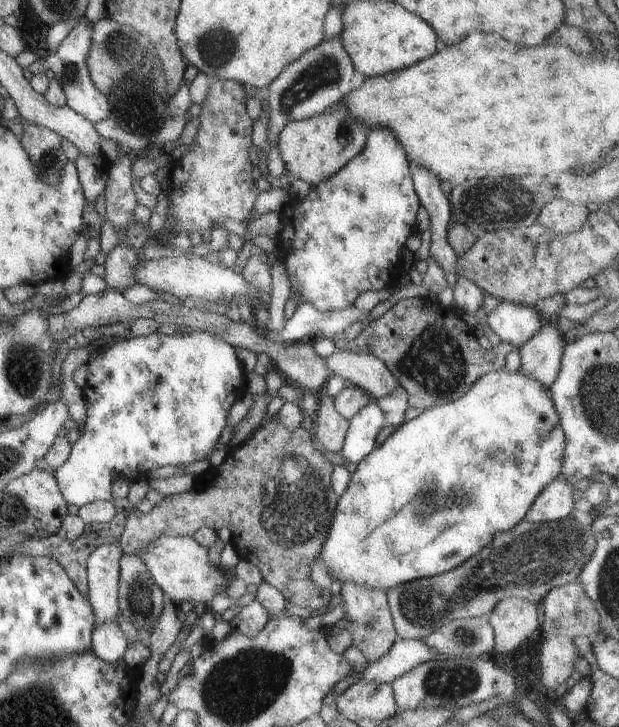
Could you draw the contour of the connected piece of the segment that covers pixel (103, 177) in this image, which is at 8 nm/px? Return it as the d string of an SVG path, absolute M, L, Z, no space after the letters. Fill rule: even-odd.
M102 152L97 156L90 157L80 154L75 166L79 173L79 180L86 201L96 202L100 194L105 192L112 166L111 162Z

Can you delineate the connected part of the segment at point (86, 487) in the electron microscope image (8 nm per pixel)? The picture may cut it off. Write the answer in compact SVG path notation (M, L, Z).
M194 329L192 334L190 333L185 336L180 333L169 336L156 332L150 334L150 336L126 337L125 340L106 349L104 353L98 355L96 358L90 358L90 372L88 372L86 384L82 388L87 401L86 427L82 432L80 439L73 444L68 461L64 462L60 468L53 472L53 476L56 478L61 494L68 504L73 504L80 508L87 503L99 499L113 501L113 480L111 477L111 470L116 470L119 477L124 477L126 480L134 482L140 480L140 478L150 470L158 469L159 467L186 467L187 465L196 464L197 462L202 463L203 459L210 460L215 450L215 446L218 443L224 428L227 426L229 413L233 403L237 400L238 396L244 394L247 389L246 371L241 360L239 360L236 355L236 349L236 347L225 342L216 333L210 333L209 331L203 331L202 329Z

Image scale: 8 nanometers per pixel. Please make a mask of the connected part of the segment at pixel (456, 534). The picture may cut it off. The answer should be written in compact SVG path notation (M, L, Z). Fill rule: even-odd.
M504 369L484 374L472 384L470 390L461 398L444 405L431 407L422 411L420 416L414 420L406 421L395 430L384 444L378 445L371 454L368 454L358 463L356 472L351 474L350 485L342 497L337 500L328 537L317 558L322 559L333 581L342 584L351 583L368 589L384 589L386 592L415 579L453 570L477 554L482 548L485 548L496 533L513 529L526 517L528 510L542 493L542 490L562 476L565 449L565 433L556 406L550 396L549 388L544 387L540 381L523 374L520 370L509 372Z

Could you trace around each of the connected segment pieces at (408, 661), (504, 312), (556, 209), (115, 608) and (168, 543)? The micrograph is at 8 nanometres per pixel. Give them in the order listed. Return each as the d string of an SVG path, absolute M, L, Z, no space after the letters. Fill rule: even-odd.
M397 638L386 655L379 660L367 662L362 672L356 672L356 677L359 680L391 684L416 666L437 658L441 658L437 650L427 646L420 639Z
M502 301L494 310L488 312L488 325L500 337L500 341L510 344L512 347L522 347L530 341L546 323L544 317L534 306L524 305L509 301Z
M555 199L544 206L535 223L557 234L574 233L586 225L590 214L584 204L571 204L563 199Z
M119 538L98 546L87 561L87 582L95 626L116 621L119 614L119 575L122 551Z
M161 535L153 539L136 556L147 567L148 573L155 584L160 586L166 598L177 606L184 601L194 604L202 602L216 621L221 621L221 616L212 612L211 601L222 590L225 590L229 583L220 568L211 566L208 550L204 549L193 537Z

